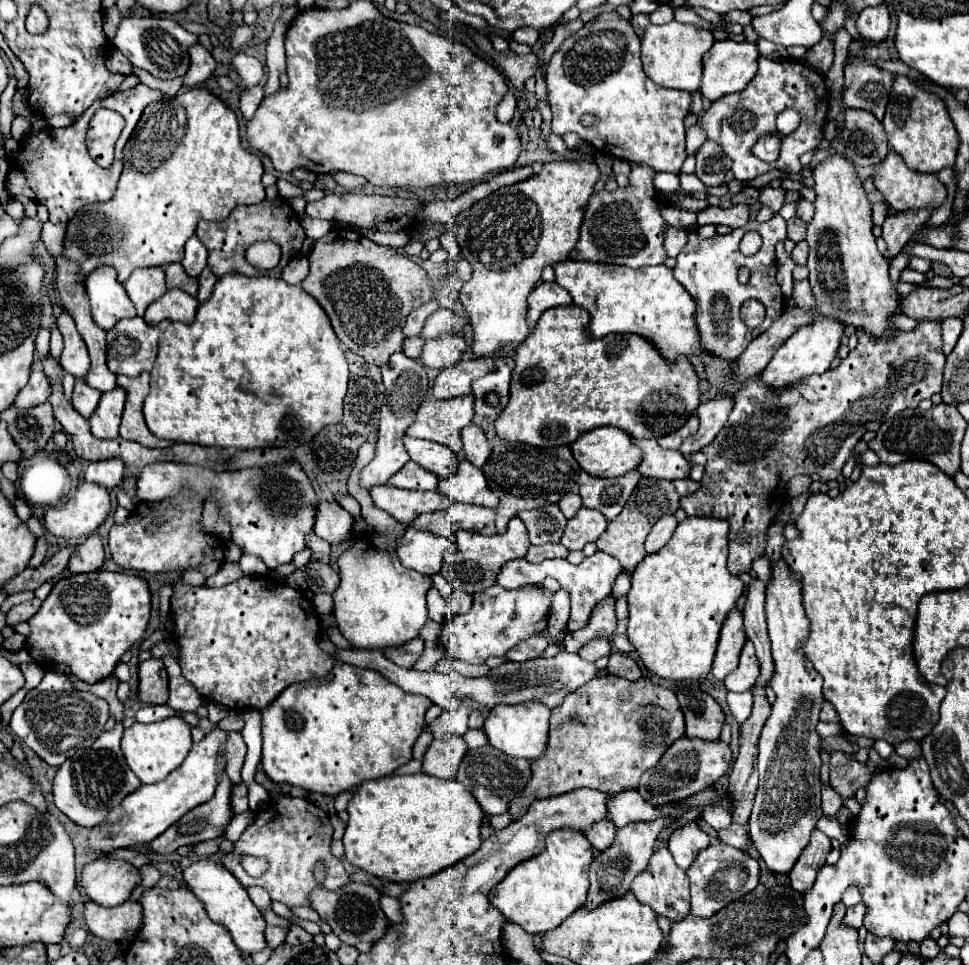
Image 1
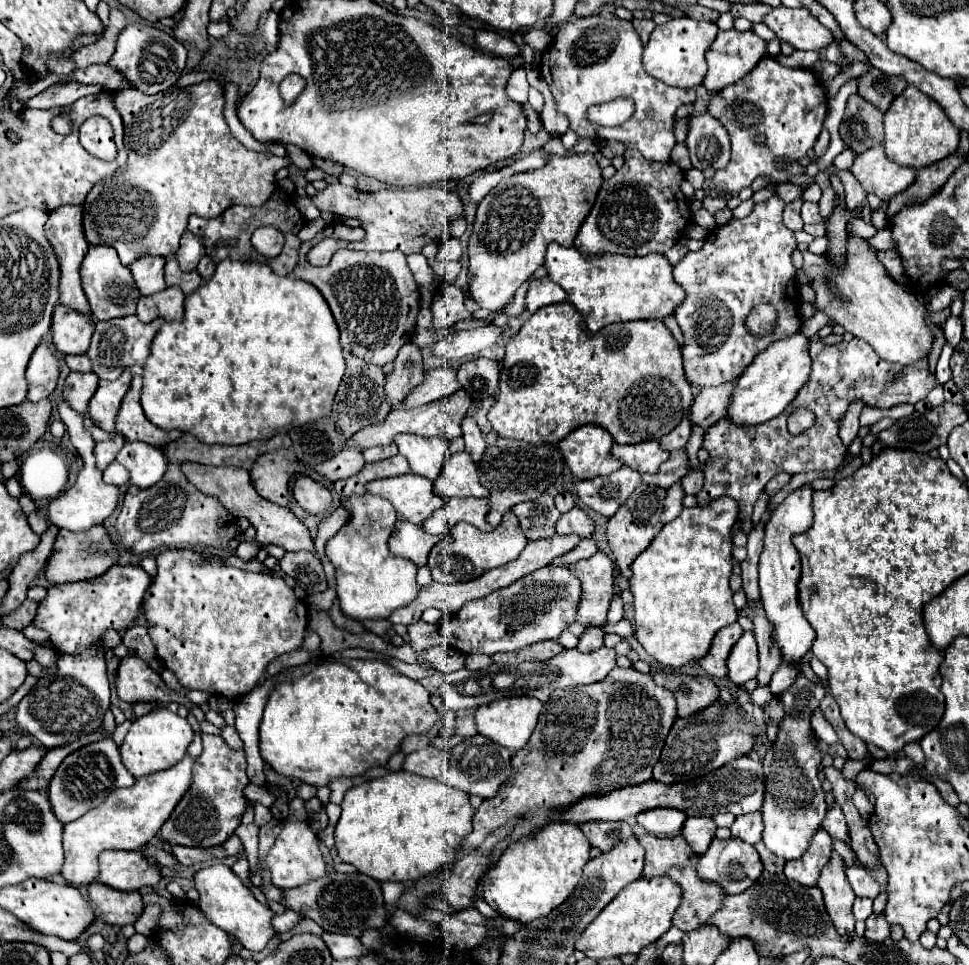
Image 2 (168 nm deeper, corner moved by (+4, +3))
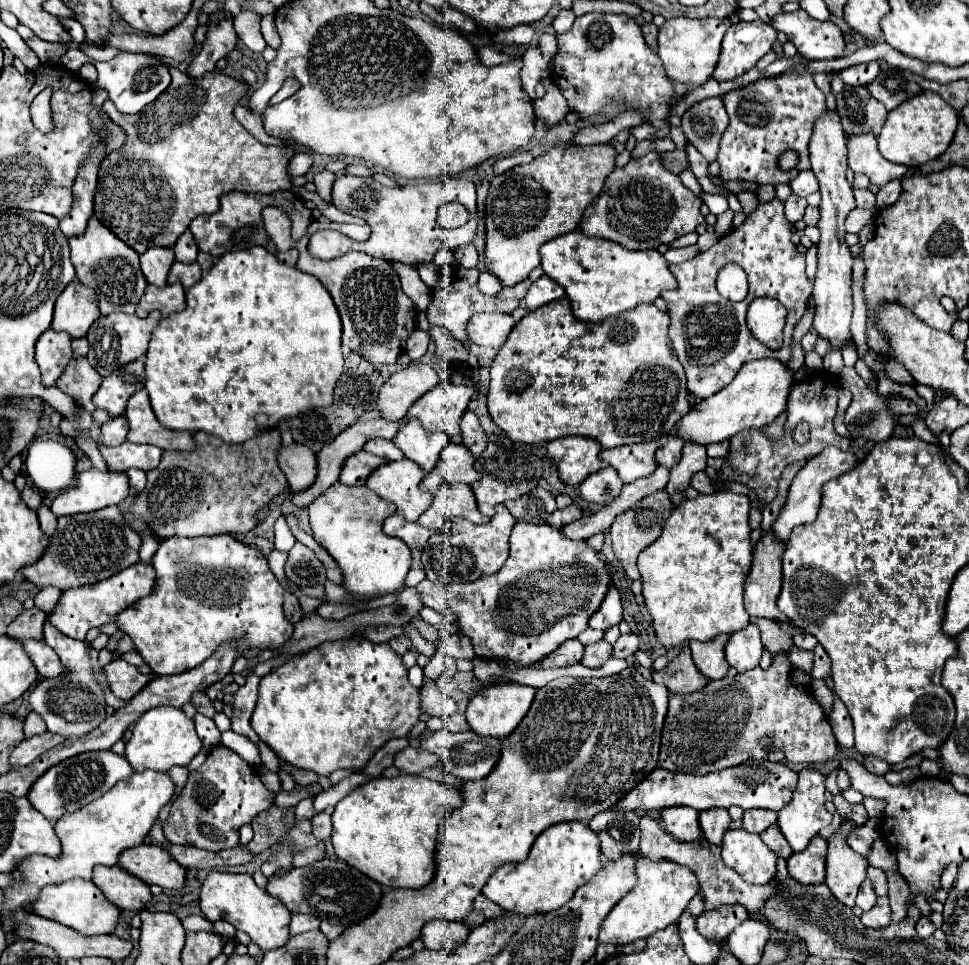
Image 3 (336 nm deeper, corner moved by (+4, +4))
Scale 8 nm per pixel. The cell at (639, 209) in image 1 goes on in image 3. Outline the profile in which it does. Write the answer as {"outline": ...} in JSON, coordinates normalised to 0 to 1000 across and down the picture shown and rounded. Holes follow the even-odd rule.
{"outline":[[[668,158],[662,164],[651,164],[651,168],[643,174],[635,174],[622,193],[622,199],[614,205],[614,209],[604,218],[598,240],[608,247],[622,247],[641,253],[647,259],[668,259],[678,257],[680,253],[692,253],[699,247],[717,240],[717,236],[728,228],[721,213],[723,207],[703,191],[701,182],[690,178],[682,168],[682,158]]]}

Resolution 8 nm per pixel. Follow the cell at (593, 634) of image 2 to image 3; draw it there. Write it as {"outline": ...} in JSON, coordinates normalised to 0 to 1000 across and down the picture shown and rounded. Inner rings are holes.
{"outline":[[[618,663],[614,667],[606,667],[604,669],[604,676],[602,676],[602,688],[608,690],[608,692],[618,692],[622,690],[624,684],[628,684],[631,680],[631,667],[626,663]]]}

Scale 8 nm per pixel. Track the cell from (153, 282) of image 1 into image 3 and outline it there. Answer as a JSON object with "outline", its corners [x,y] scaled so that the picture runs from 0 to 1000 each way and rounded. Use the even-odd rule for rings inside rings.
{"outline":[[[154,257],[150,263],[146,263],[146,280],[150,290],[162,298],[168,298],[179,272],[181,265],[176,257]]]}

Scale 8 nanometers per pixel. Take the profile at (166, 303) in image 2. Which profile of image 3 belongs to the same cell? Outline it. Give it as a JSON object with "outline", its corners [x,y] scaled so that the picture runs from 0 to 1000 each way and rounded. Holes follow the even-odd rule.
{"outline":[[[179,294],[179,296],[170,296],[170,298],[160,298],[160,296],[152,296],[150,305],[146,307],[143,315],[141,315],[141,327],[150,330],[156,321],[164,321],[168,325],[168,330],[187,323],[191,319],[191,301],[187,294]]]}

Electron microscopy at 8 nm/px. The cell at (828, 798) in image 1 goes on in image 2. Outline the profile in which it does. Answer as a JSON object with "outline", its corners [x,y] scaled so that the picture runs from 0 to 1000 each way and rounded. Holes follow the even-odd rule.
{"outline":[[[860,834],[858,838],[853,838],[853,845],[849,849],[849,859],[858,865],[858,869],[862,872],[876,872],[876,859],[874,859],[874,851],[870,847],[870,840],[866,838],[866,834]]]}

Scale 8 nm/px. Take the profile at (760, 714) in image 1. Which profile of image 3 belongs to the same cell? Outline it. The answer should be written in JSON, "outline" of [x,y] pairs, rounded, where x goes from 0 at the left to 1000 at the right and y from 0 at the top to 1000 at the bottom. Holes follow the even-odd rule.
{"outline":[[[796,551],[781,562],[777,572],[775,593],[769,601],[769,630],[773,638],[794,640],[808,647],[812,638],[804,632],[802,620],[806,616],[806,572],[808,564],[802,562]]]}

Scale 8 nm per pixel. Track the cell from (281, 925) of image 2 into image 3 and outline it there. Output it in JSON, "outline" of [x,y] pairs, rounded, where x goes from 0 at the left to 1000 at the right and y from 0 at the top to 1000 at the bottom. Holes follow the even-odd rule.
{"outline":[[[302,947],[300,949],[300,955],[298,955],[300,970],[313,968],[317,964],[327,964],[327,962],[329,962],[329,953],[325,949],[319,949],[319,947]]]}

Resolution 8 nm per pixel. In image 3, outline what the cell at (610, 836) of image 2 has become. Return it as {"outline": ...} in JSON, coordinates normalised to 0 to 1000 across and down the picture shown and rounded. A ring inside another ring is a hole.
{"outline":[[[620,841],[610,848],[608,858],[618,866],[620,883],[626,891],[637,891],[643,885],[655,885],[659,879],[659,848],[655,841]]]}

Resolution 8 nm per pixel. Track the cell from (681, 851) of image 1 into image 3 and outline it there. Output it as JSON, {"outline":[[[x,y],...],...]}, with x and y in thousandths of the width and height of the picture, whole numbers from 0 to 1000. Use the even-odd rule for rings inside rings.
{"outline":[[[734,837],[734,841],[721,841],[721,856],[725,862],[725,870],[730,870],[732,875],[742,877],[744,875],[744,866],[746,862],[752,858],[752,844],[746,837]]]}

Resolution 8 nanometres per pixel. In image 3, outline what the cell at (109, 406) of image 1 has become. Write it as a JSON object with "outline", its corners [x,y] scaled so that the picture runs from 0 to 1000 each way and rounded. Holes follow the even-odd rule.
{"outline":[[[139,373],[137,377],[129,377],[115,390],[106,392],[106,398],[96,410],[96,419],[100,423],[110,425],[115,433],[127,431],[133,410],[146,404],[148,400],[150,400],[150,381],[146,373]]]}

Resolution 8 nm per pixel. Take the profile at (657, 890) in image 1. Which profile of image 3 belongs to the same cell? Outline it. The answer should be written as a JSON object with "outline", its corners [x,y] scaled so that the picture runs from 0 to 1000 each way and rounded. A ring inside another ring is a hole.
{"outline":[[[664,846],[662,848],[662,877],[659,877],[659,885],[664,889],[670,891],[690,891],[703,897],[709,897],[721,912],[721,926],[725,928],[728,935],[728,943],[738,943],[742,939],[750,939],[750,937],[763,937],[767,939],[773,947],[781,945],[783,939],[787,939],[787,933],[792,933],[792,926],[798,924],[800,916],[787,916],[787,918],[779,918],[779,916],[771,916],[761,904],[756,904],[754,899],[750,899],[742,889],[740,889],[740,877],[730,875],[730,873],[703,873],[697,870],[695,866],[690,866],[688,862],[684,862],[684,854],[676,848]]]}

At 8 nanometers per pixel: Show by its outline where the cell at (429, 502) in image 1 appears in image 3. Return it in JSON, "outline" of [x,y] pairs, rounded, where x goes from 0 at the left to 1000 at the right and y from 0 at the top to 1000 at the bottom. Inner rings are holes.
{"outline":[[[424,477],[399,479],[395,485],[389,485],[379,495],[379,506],[389,510],[395,518],[410,522],[412,533],[422,541],[430,537],[445,524],[447,514],[432,506],[439,489]]]}

